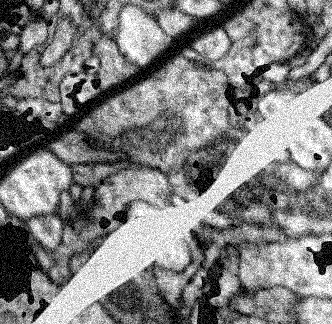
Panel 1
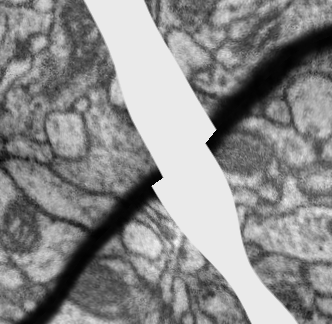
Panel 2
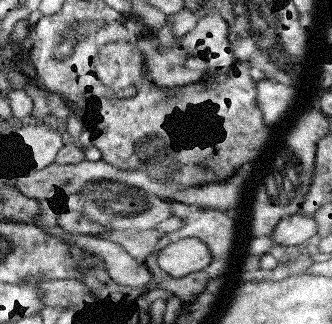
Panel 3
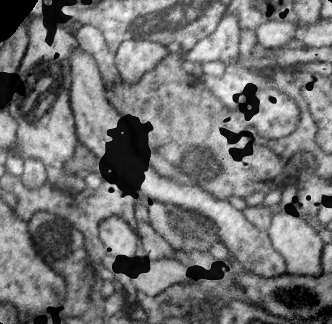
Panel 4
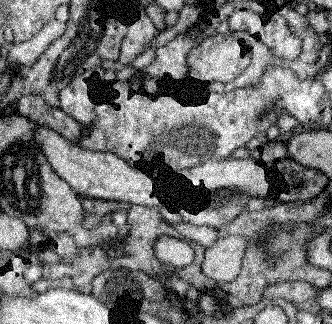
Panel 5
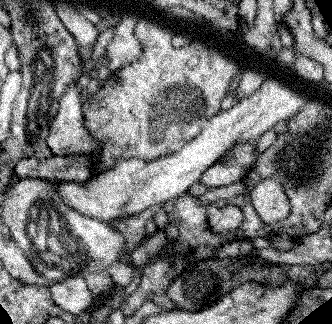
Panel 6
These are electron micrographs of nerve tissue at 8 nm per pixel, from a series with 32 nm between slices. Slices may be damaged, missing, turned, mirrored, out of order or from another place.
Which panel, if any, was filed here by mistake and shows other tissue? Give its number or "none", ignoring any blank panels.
none

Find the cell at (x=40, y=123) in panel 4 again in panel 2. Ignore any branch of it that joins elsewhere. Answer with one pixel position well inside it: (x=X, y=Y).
(x=54, y=251)

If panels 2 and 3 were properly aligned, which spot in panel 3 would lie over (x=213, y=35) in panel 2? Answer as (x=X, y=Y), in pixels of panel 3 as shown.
(x=175, y=21)

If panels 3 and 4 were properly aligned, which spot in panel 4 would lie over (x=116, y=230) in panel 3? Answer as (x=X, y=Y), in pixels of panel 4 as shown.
(x=175, y=250)

